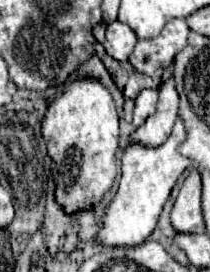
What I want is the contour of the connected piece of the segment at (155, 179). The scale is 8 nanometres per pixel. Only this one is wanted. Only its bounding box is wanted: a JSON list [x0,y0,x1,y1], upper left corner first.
[97,119,193,245]

